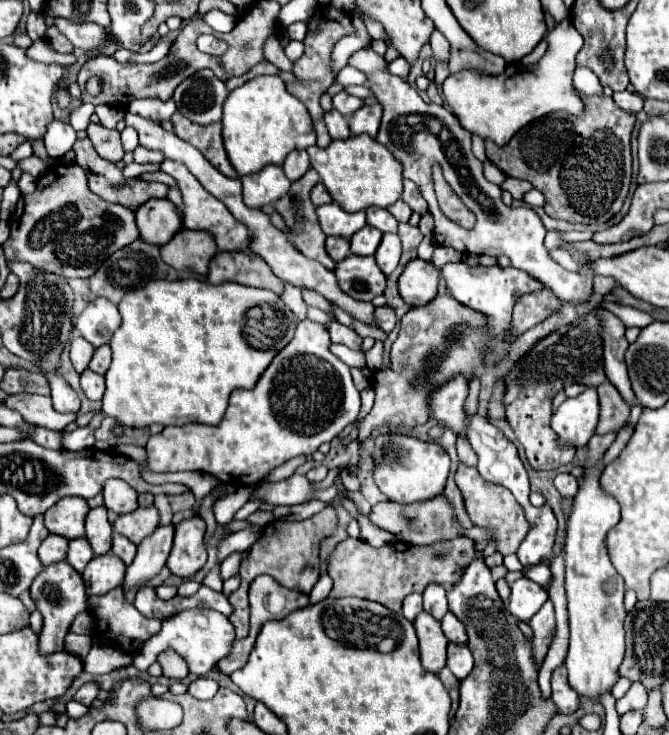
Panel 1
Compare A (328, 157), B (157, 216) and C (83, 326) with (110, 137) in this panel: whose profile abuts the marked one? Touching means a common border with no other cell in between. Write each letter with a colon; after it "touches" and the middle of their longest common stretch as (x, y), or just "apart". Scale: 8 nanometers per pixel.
A: apart
B: apart
C: apart

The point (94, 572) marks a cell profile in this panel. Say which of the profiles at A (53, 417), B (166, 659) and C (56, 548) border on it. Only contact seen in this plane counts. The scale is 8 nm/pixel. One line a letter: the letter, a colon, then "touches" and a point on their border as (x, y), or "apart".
A: apart
B: apart
C: apart

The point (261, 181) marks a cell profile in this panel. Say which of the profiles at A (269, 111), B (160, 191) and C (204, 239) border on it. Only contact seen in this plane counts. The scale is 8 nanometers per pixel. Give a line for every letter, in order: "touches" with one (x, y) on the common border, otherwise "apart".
A: touches (261, 169)
B: apart
C: apart

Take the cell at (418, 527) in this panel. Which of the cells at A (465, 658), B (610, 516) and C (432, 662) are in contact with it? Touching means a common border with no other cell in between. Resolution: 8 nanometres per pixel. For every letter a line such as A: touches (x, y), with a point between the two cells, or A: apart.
A: apart
B: apart
C: apart

